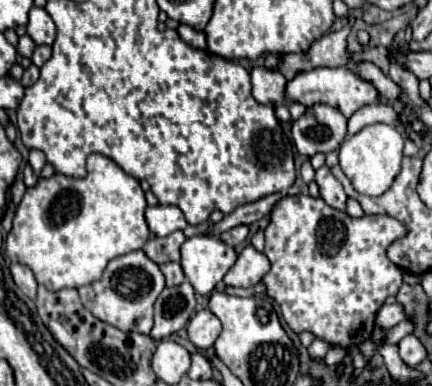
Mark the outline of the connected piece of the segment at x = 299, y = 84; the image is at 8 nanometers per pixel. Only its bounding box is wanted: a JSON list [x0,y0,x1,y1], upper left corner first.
[285,66,379,116]

